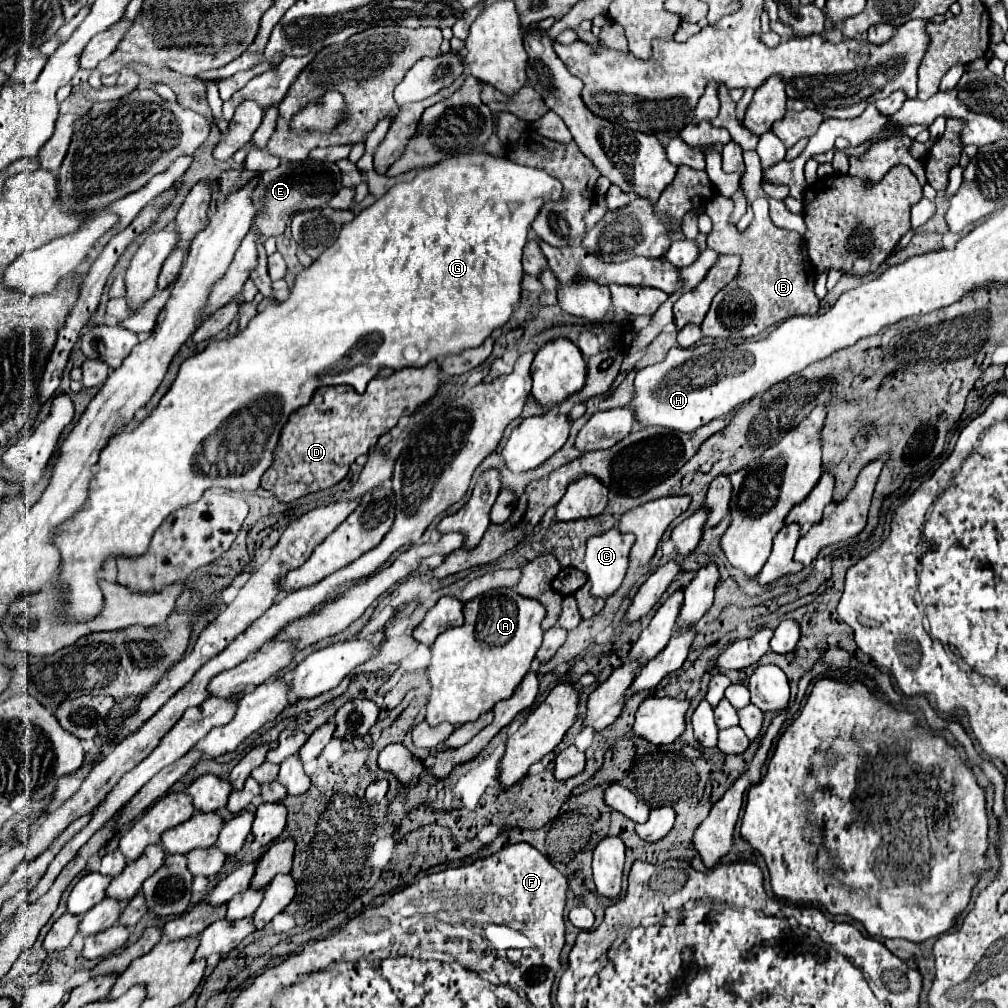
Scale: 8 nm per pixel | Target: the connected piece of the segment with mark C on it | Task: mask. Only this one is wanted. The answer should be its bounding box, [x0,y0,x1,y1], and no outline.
[582,528,634,598]

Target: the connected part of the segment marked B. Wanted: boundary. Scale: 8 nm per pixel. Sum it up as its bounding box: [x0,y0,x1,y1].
[702,196,820,338]

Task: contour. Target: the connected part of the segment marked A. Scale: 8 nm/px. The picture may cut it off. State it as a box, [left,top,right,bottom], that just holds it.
[426,590,544,726]

